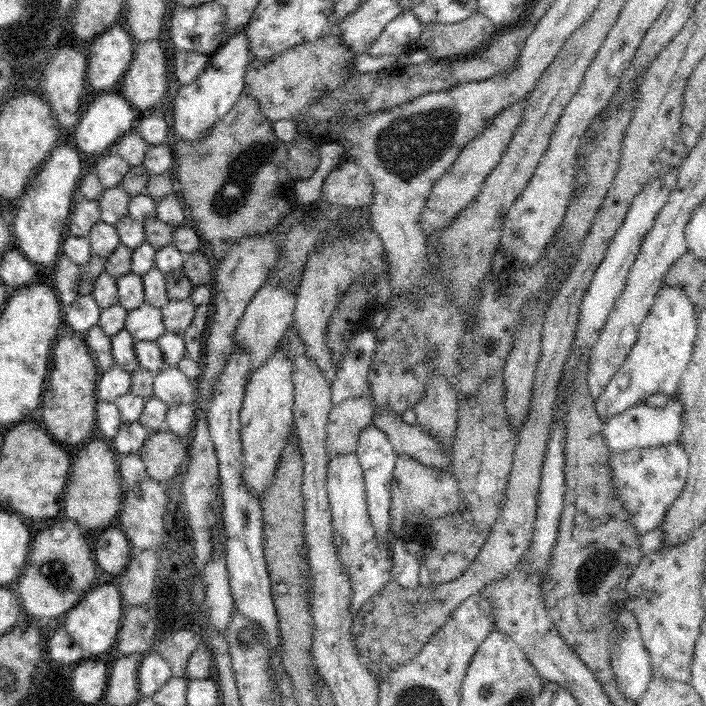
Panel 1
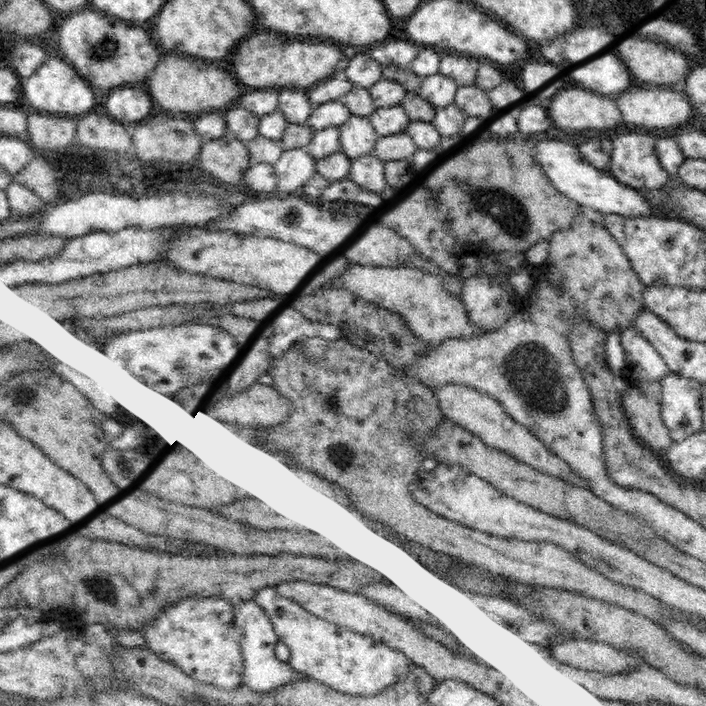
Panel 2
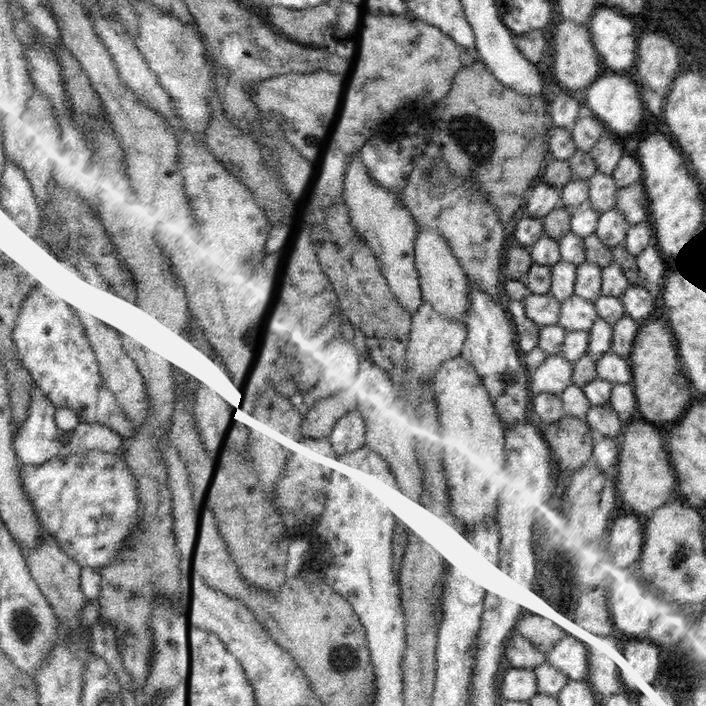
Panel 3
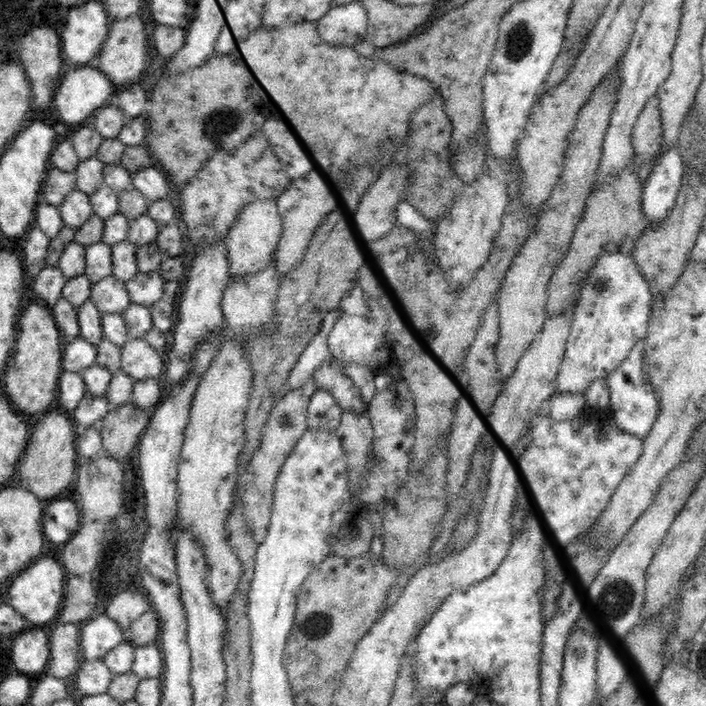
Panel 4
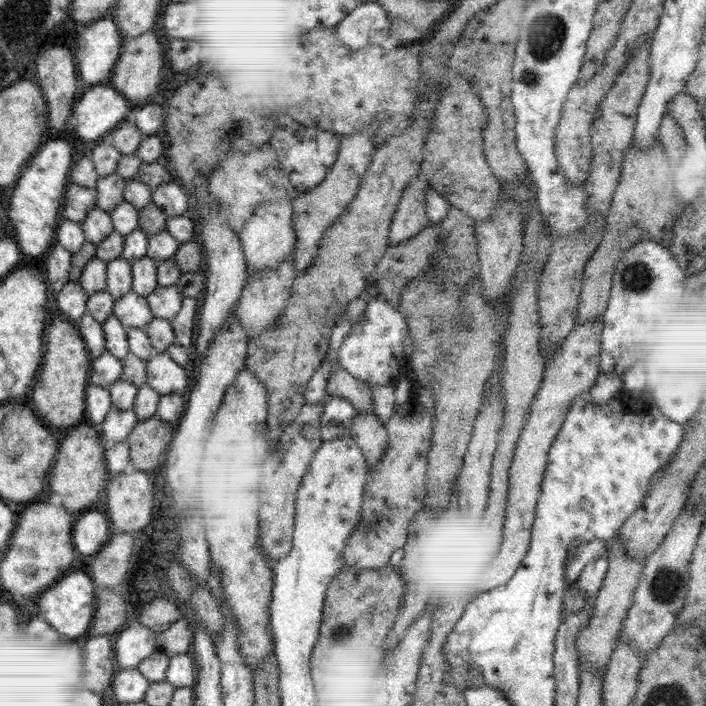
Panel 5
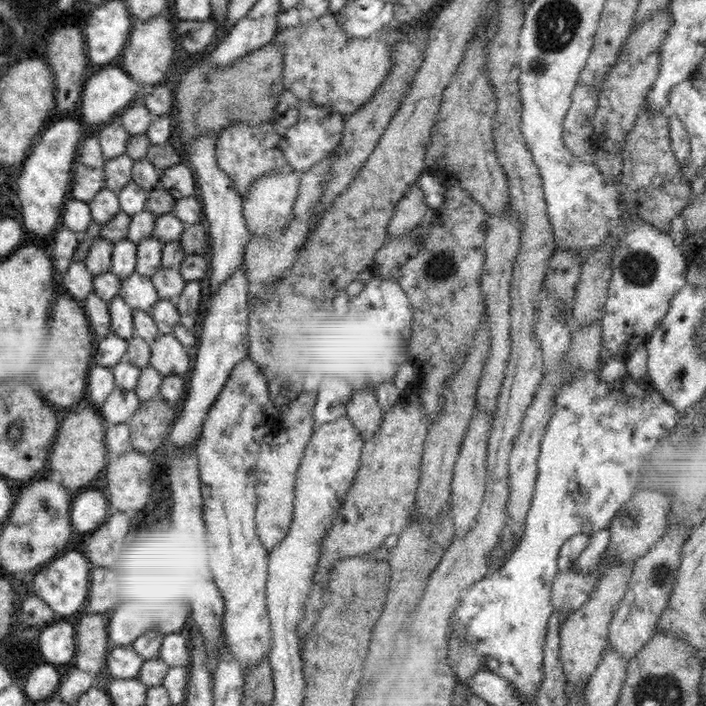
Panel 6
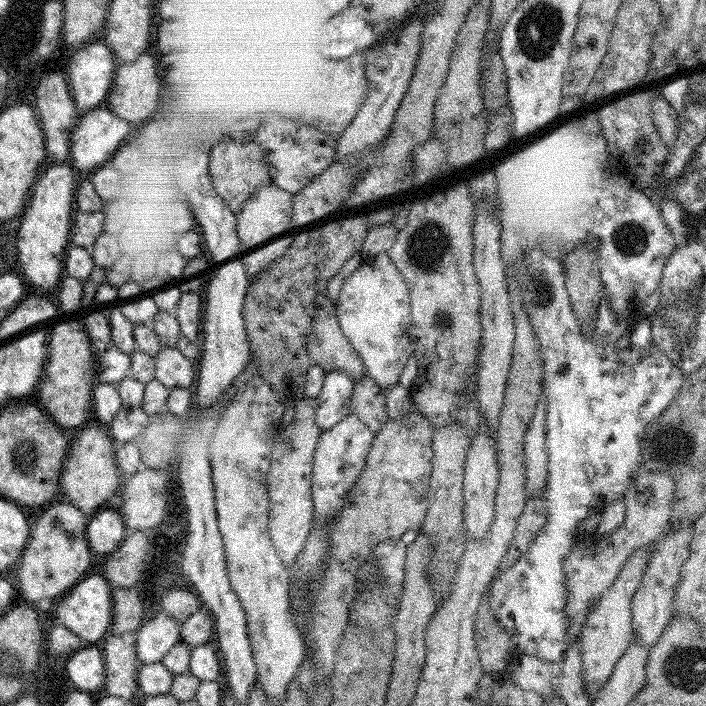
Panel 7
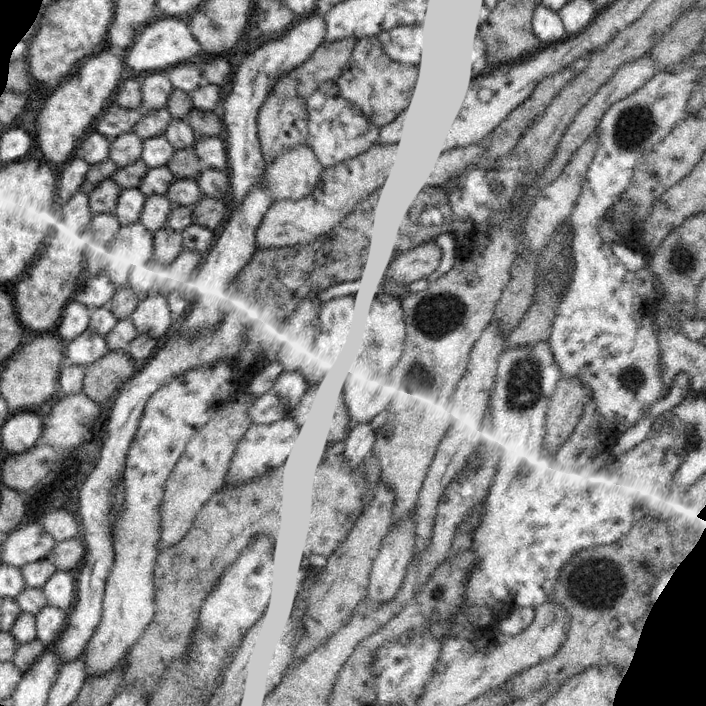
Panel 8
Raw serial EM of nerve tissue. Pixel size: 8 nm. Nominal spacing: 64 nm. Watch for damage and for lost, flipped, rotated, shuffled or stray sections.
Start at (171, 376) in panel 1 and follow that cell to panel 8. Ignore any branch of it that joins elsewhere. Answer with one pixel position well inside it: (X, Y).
(152, 318)

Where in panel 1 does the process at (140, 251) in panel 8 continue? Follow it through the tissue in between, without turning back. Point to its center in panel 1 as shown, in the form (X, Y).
(146, 324)

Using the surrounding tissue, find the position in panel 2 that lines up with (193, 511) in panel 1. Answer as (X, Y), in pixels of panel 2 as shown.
(174, 187)

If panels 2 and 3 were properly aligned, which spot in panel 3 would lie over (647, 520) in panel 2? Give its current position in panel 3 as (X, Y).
(185, 38)

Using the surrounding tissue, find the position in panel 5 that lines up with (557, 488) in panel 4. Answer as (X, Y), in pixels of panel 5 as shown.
(598, 478)

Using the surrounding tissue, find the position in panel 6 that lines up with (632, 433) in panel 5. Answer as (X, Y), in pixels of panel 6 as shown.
(629, 423)

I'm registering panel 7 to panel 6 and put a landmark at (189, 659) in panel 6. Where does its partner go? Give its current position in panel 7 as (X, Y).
(216, 672)

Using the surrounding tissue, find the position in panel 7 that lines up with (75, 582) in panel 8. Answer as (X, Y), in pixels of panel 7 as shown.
(219, 650)

